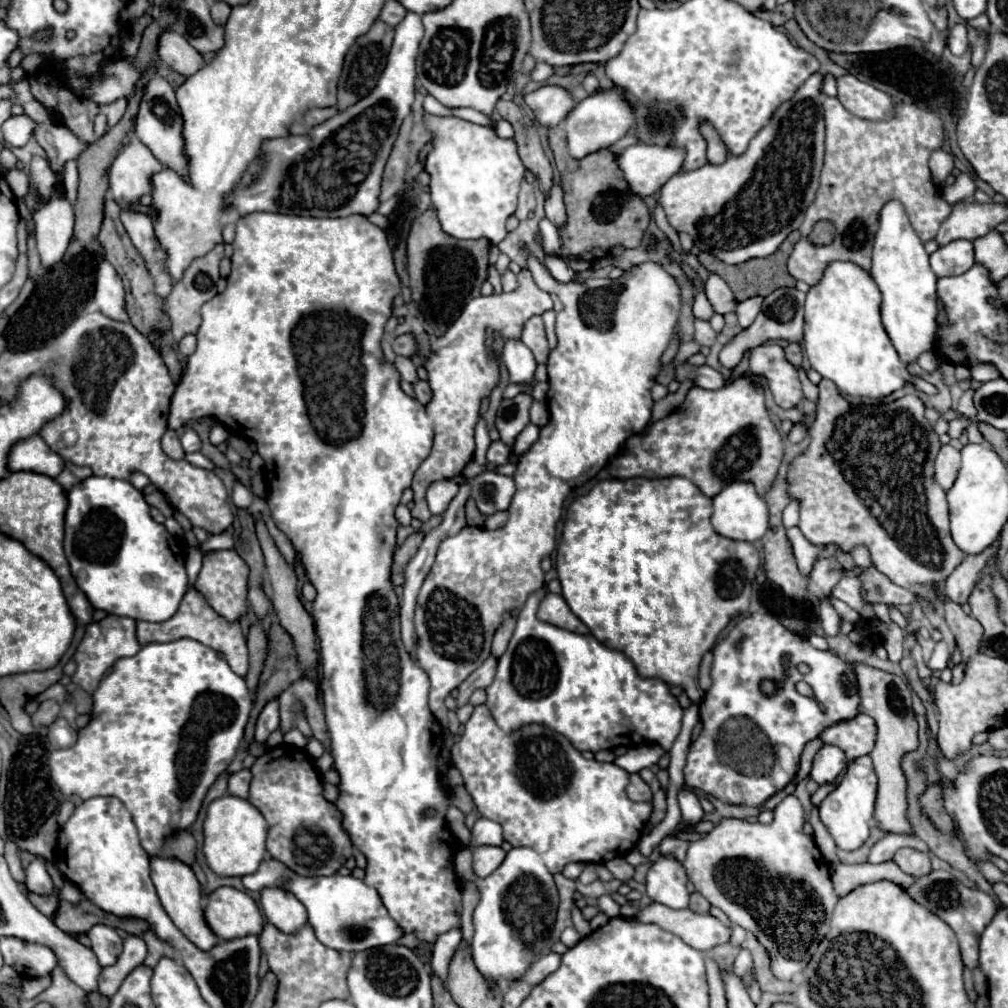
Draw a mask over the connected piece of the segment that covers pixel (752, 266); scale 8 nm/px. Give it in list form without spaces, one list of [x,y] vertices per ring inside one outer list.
[[[707,252],[705,266],[709,272],[719,274],[731,286],[739,302],[753,296],[769,296],[773,290],[795,286],[795,282],[781,282],[781,272],[787,272],[787,256],[783,254],[751,258],[749,262],[729,266]]]

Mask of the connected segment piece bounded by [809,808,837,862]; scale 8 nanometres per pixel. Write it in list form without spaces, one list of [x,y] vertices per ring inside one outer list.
[[[817,808],[813,810],[813,814],[811,814],[811,818],[809,818],[809,822],[813,824],[813,840],[815,840],[815,844],[817,844],[817,848],[821,850],[821,854],[823,854],[823,858],[827,860],[827,862],[835,862],[837,860],[837,846],[835,846],[835,842],[833,842],[833,838],[829,836],[829,832],[827,832],[827,828],[821,824],[821,820],[817,818]]]

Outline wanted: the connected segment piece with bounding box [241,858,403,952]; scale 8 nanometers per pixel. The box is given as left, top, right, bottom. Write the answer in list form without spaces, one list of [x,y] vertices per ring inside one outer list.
[[[271,858],[261,862],[255,874],[247,874],[241,880],[243,880],[243,886],[253,892],[261,892],[265,888],[283,888],[295,894],[297,900],[309,912],[309,924],[313,926],[317,940],[333,950],[361,952],[361,950],[371,950],[373,946],[395,944],[403,936],[399,926],[387,914],[379,894],[373,888],[365,886],[363,880],[357,880],[353,876],[333,874],[333,876],[321,876],[321,878],[305,878],[299,874],[293,874],[283,862],[277,862],[275,858]]]

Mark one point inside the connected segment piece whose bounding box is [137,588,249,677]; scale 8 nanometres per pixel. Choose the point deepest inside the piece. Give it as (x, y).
(195, 619)

